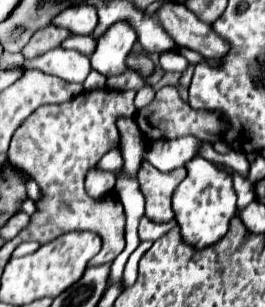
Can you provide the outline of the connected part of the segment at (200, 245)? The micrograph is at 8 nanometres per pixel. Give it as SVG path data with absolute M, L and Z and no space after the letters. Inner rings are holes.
M197 156L185 164L187 168L187 178L177 186L173 194L173 212L175 212L175 222L179 226L181 238L185 244L191 248L203 250L215 242L219 242L227 230L229 230L229 220L237 214L235 202L237 194L233 188L233 178L229 172L217 168L213 162Z

